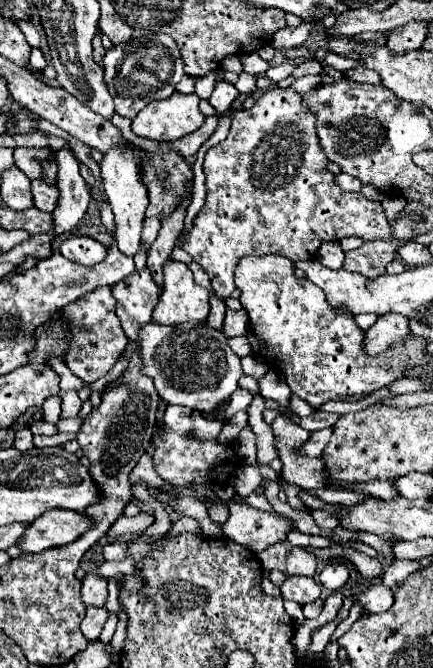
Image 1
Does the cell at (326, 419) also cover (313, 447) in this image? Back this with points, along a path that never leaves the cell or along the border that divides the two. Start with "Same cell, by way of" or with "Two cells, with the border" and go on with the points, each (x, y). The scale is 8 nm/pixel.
Two cells, with the border (311, 432), (322, 430), (323, 428), (332, 429)

